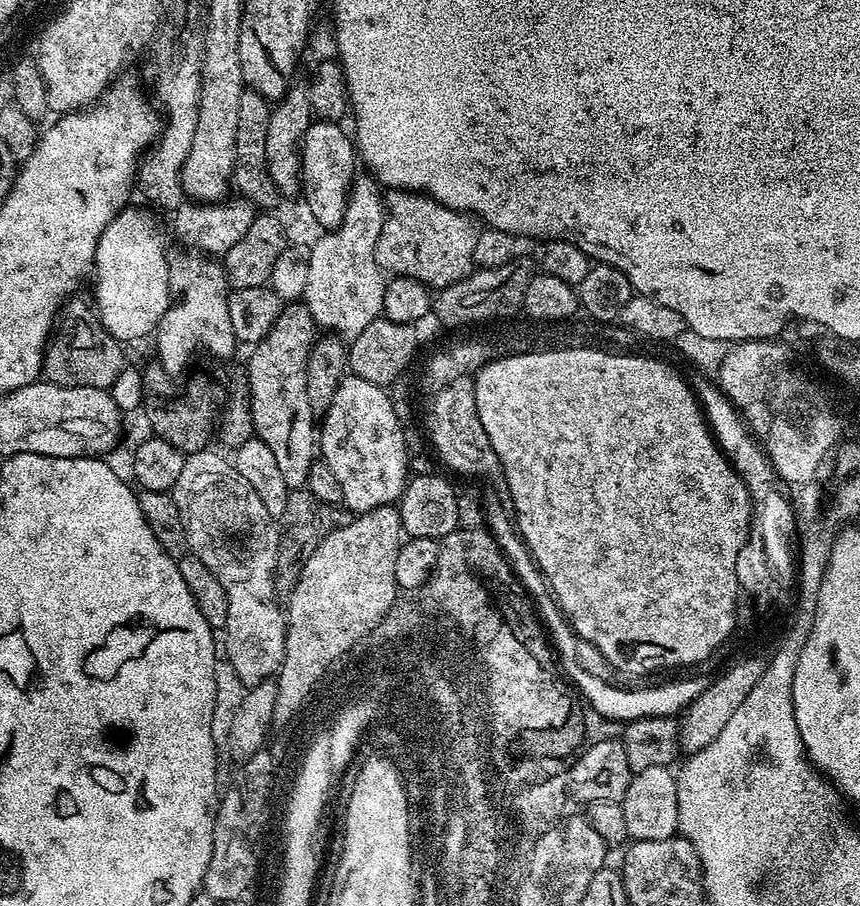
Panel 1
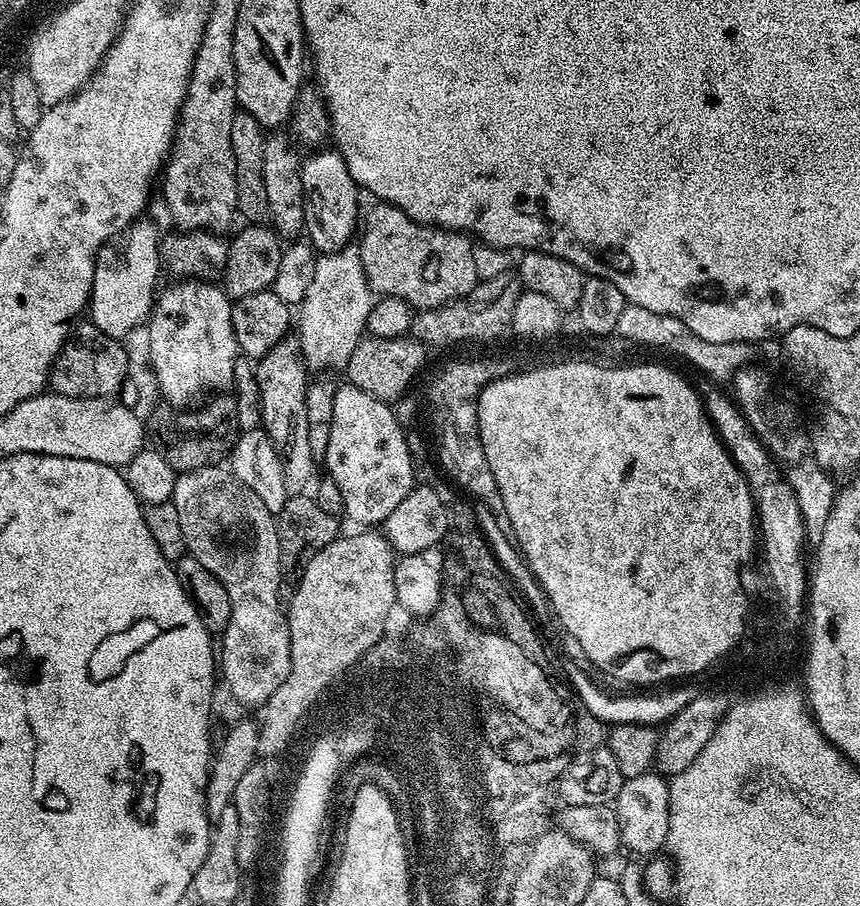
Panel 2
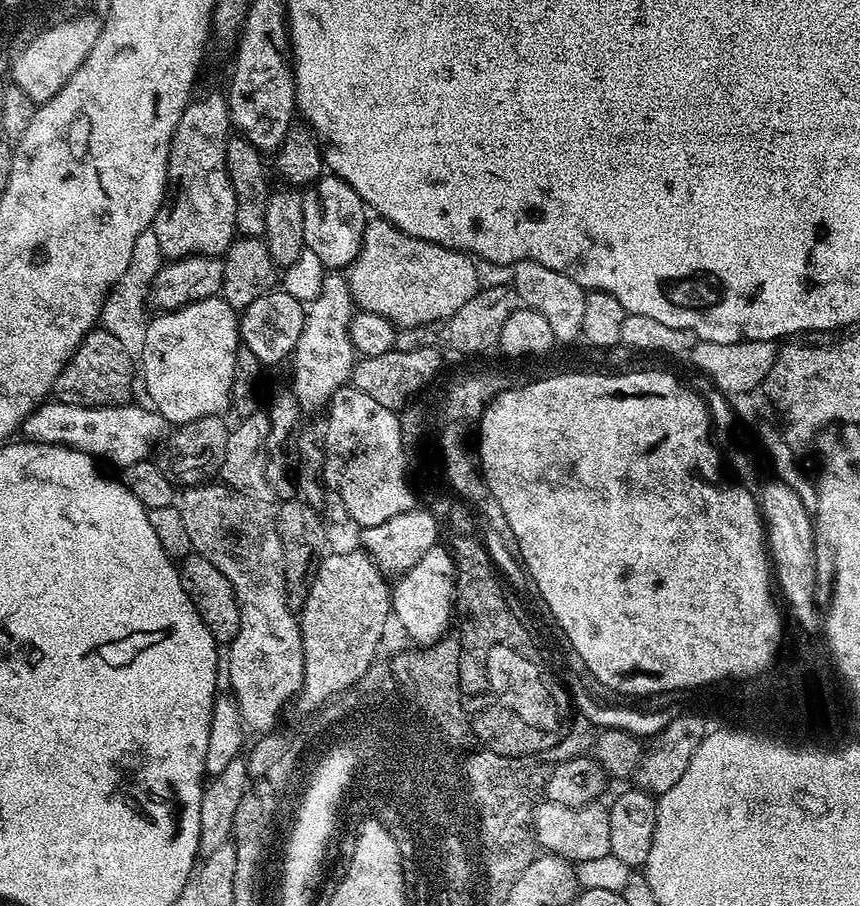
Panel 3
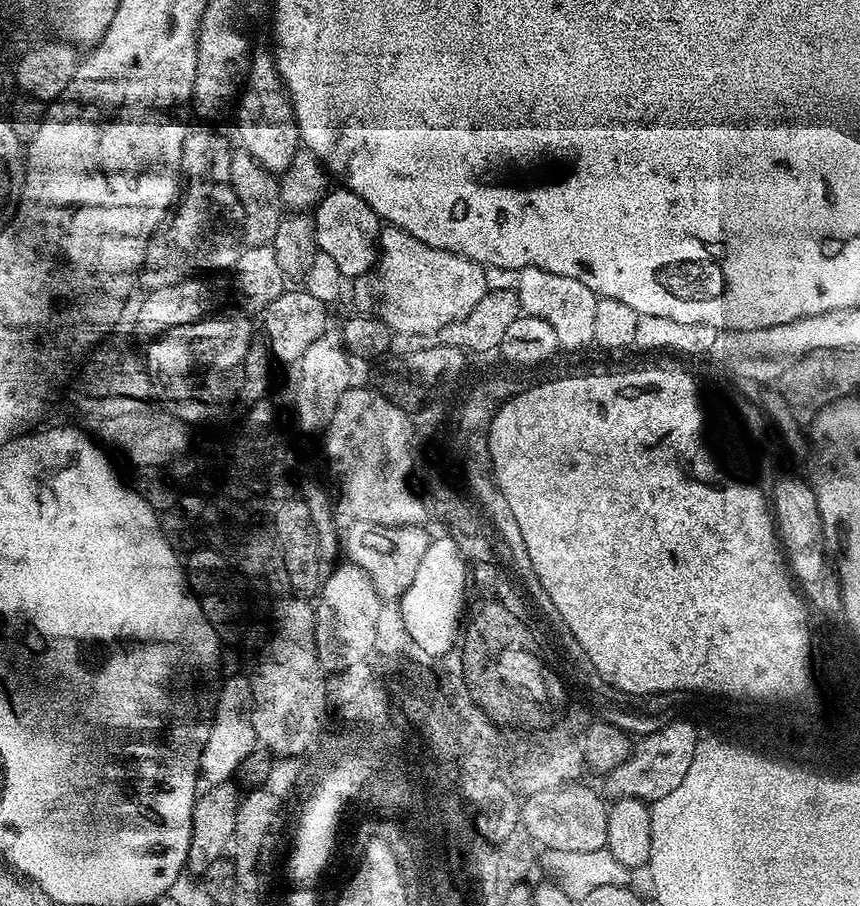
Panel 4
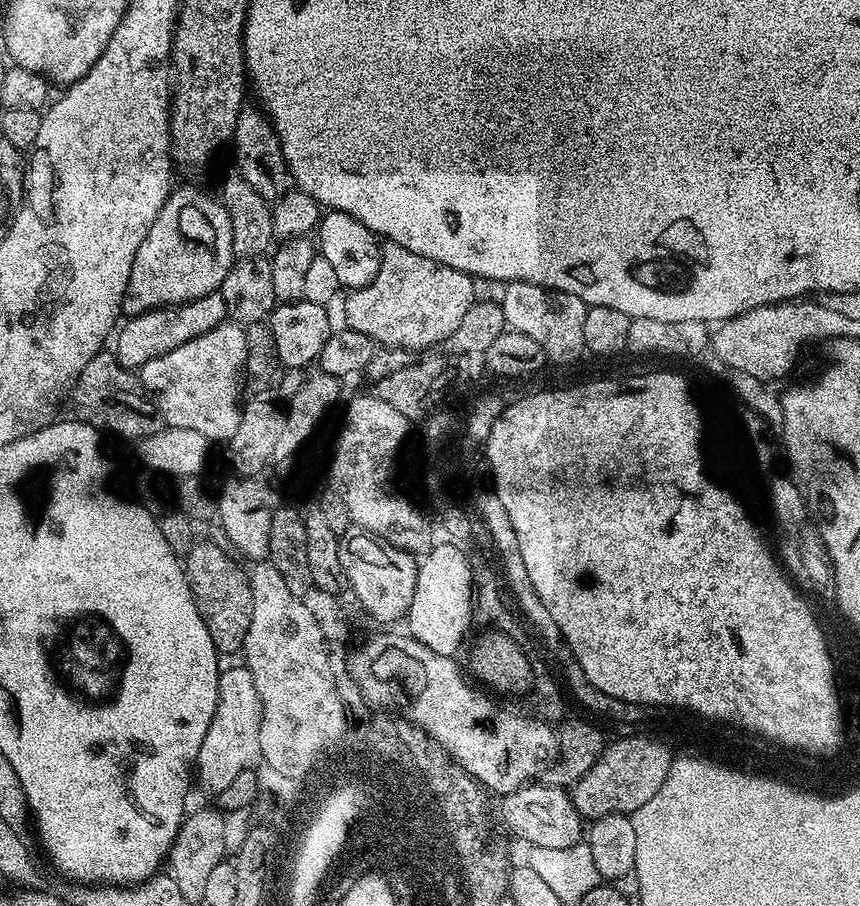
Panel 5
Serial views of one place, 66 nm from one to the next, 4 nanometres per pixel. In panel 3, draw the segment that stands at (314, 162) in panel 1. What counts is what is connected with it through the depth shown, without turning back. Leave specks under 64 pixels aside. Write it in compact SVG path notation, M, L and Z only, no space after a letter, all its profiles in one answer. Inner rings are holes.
M340 174L320 176L303 193L302 199L304 201L305 249L318 254L318 258L322 258L325 269L347 269L358 258L364 231L370 219L364 199L345 182L343 175Z

